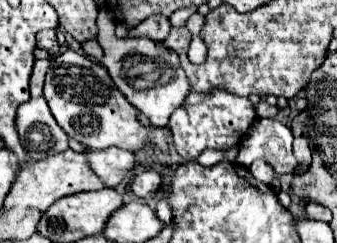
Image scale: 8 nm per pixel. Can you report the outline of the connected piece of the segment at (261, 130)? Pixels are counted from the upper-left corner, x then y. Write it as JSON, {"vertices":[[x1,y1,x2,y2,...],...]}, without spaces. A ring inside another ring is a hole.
{"vertices":[[259,118,247,132,245,140,241,142,237,164,249,166,253,160,269,162,277,174,293,172,297,160,291,152,293,134,291,130,277,122,277,120,263,120]]}

